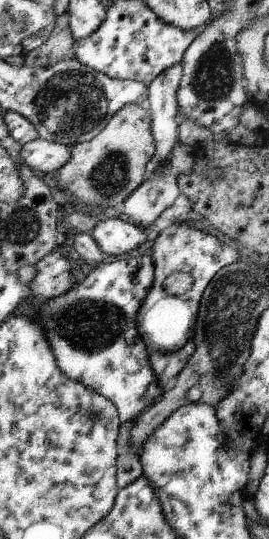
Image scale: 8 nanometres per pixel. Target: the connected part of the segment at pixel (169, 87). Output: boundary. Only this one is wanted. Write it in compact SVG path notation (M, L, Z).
M178 61L164 73L150 82L147 87L147 107L152 115L153 137L156 139L156 150L148 173L157 171L161 164L168 160L170 152L179 143L178 125L182 118L179 116L176 93L182 78L182 65Z

